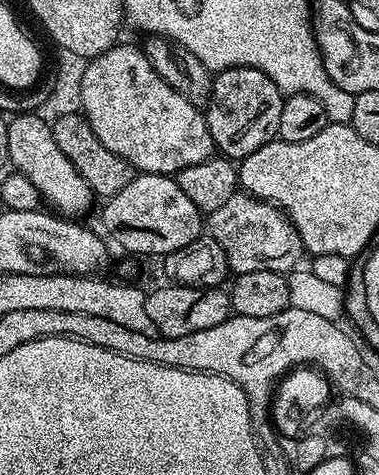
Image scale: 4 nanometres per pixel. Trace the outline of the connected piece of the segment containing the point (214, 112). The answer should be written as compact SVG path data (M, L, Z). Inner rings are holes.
M235 67L216 74L209 105L203 109L216 152L230 159L240 159L274 140L279 131L279 115L283 112L284 102L281 89L275 87L263 71Z

